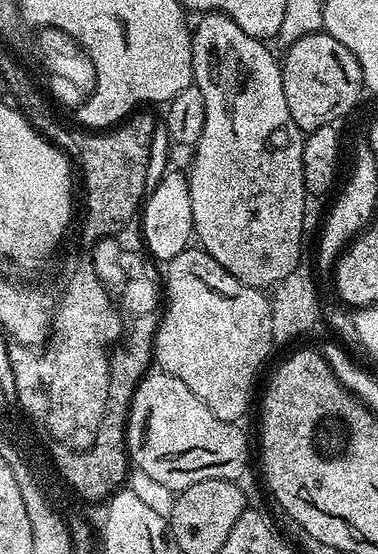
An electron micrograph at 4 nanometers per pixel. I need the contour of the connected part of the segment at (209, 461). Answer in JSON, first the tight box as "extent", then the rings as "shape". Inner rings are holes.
{"extent":[127,370,247,494],"shape":[[[151,370],[131,399],[131,413],[127,415],[127,454],[138,471],[149,474],[149,478],[161,482],[161,486],[169,486],[176,494],[193,486],[193,482],[205,482],[209,478],[239,482],[247,468],[247,436],[239,427],[238,423],[217,418],[181,378],[173,378],[162,370]]]}

